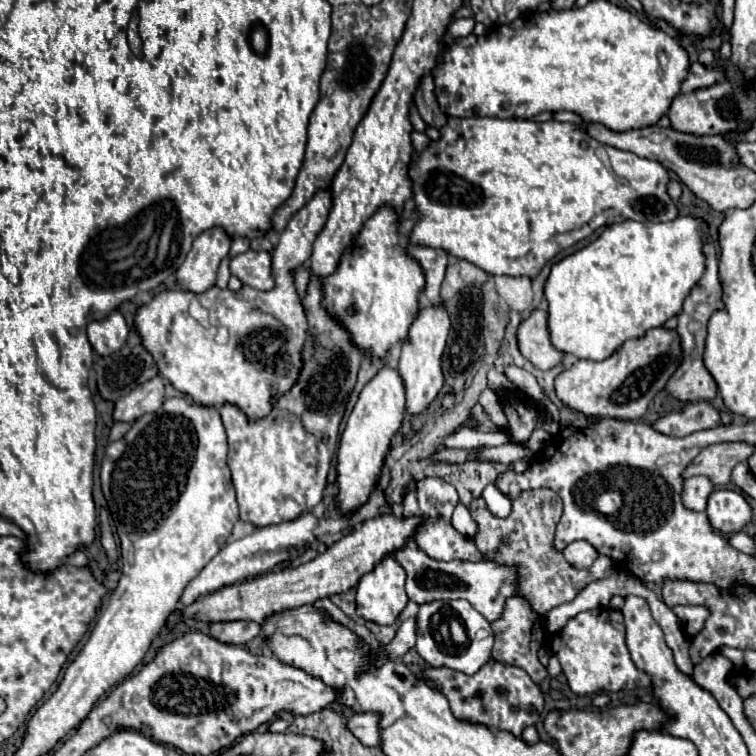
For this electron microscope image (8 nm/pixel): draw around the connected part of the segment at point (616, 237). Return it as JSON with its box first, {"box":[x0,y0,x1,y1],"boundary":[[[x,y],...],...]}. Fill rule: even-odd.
{"box":[544,216,708,360],"boundary":[[[678,216],[672,222],[660,224],[626,220],[606,226],[594,242],[560,260],[550,270],[544,296],[548,300],[548,330],[552,344],[580,360],[606,360],[628,340],[640,338],[644,332],[664,326],[672,316],[680,316],[688,292],[692,292],[704,276],[704,244],[708,238],[708,224],[694,216]]]}

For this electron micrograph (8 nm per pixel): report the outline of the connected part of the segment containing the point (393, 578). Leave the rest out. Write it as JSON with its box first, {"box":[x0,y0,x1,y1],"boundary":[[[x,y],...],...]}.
{"box":[356,556,408,624],"boundary":[[[386,556],[370,574],[362,576],[356,590],[356,612],[364,620],[376,624],[394,624],[404,606],[408,594],[404,592],[406,572],[396,564],[392,556]]]}

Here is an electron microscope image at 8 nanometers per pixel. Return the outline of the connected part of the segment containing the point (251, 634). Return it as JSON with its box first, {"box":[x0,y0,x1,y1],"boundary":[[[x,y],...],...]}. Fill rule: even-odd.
{"box":[208,620,260,644],"boundary":[[[234,620],[234,622],[212,622],[208,624],[210,636],[224,644],[246,644],[260,634],[260,624]]]}

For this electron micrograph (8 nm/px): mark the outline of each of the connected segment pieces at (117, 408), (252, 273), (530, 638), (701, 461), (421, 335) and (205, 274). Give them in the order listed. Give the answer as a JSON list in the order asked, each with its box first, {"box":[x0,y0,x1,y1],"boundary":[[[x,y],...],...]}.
[{"box":[112,376,164,422],"boundary":[[[160,376],[140,384],[130,394],[122,396],[114,404],[112,418],[114,422],[134,422],[144,414],[156,412],[164,400],[164,384]]]},{"box":[230,252,274,290],"boundary":[[[244,252],[238,254],[230,262],[230,272],[242,280],[242,284],[252,286],[256,290],[272,290],[274,288],[274,272],[272,272],[272,252]]]},{"box":[492,598,548,684],"boundary":[[[510,598],[506,602],[506,610],[504,610],[504,616],[496,622],[492,622],[492,628],[494,628],[494,636],[496,636],[496,642],[494,642],[494,660],[502,662],[502,664],[510,664],[510,666],[518,666],[522,670],[526,670],[530,674],[530,678],[540,684],[548,672],[546,668],[540,664],[538,660],[538,648],[542,646],[544,642],[544,628],[542,628],[542,622],[540,622],[540,616],[528,606],[528,602],[524,598]]]},{"box":[684,442,754,484],"boundary":[[[722,442],[722,444],[712,444],[704,448],[684,470],[684,480],[692,476],[708,476],[712,484],[728,484],[732,468],[746,460],[754,452],[754,446],[750,444],[732,444],[732,442]]]},{"box":[398,306,450,416],"boundary":[[[424,306],[416,316],[414,324],[410,326],[410,336],[402,346],[402,354],[398,362],[398,372],[406,388],[406,412],[410,416],[420,416],[444,388],[442,354],[446,350],[448,332],[450,332],[450,320],[446,310],[434,306]]]},{"box":[176,228,230,292],"boundary":[[[210,228],[202,232],[192,250],[188,252],[184,264],[176,272],[176,282],[180,290],[186,292],[208,292],[208,288],[216,286],[218,266],[228,256],[230,238],[222,228]]]}]

